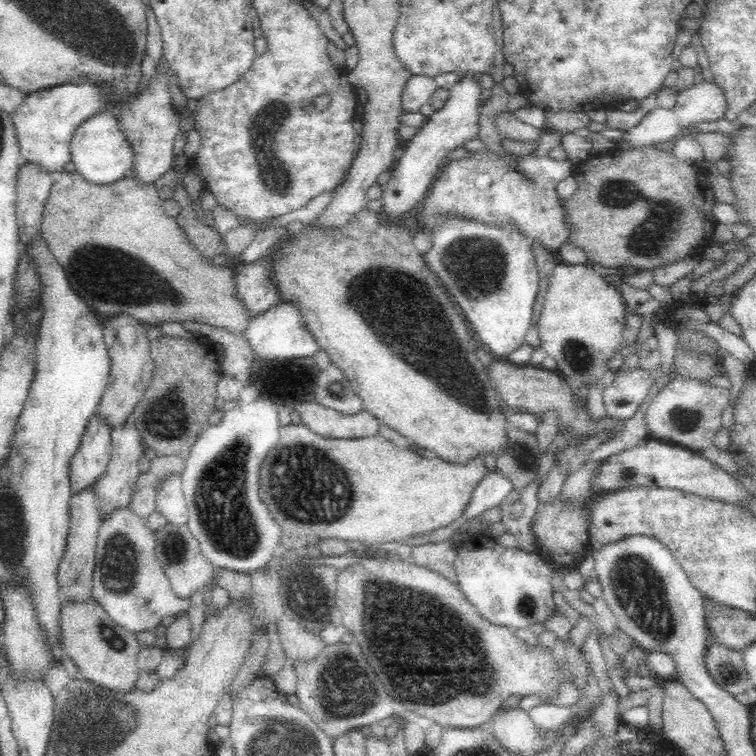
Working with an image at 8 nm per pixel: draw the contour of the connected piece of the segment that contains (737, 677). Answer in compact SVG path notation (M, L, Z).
M712 642L706 652L706 665L714 679L732 694L744 694L752 685L741 651Z

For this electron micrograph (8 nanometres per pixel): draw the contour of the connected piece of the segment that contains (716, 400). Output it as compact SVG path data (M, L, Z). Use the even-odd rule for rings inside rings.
M682 358L675 363L677 377L659 389L646 410L644 419L649 435L696 452L712 448L712 436L722 427L721 413L732 396L730 391L723 392L722 388L709 384L720 362L694 362Z

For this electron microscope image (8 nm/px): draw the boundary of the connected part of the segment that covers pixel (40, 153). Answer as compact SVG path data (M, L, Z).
M58 86L25 95L18 110L9 115L21 163L32 165L50 177L65 172L64 166L71 161L69 146L72 133L92 113L98 112L97 102L98 94L93 86Z

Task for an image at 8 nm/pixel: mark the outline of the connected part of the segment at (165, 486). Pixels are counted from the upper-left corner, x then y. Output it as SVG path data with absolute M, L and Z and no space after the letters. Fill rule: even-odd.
M178 475L168 476L162 482L162 486L158 486L156 508L166 516L168 522L176 526L185 526L187 524L189 514L180 492Z

